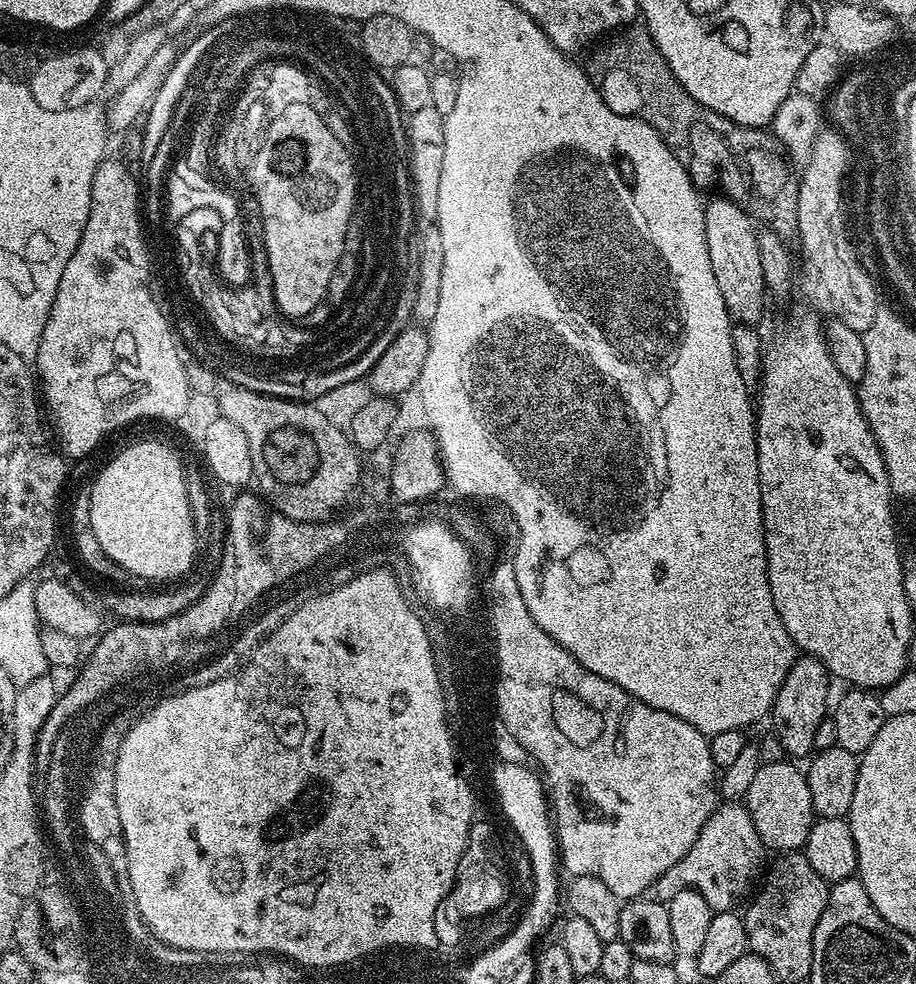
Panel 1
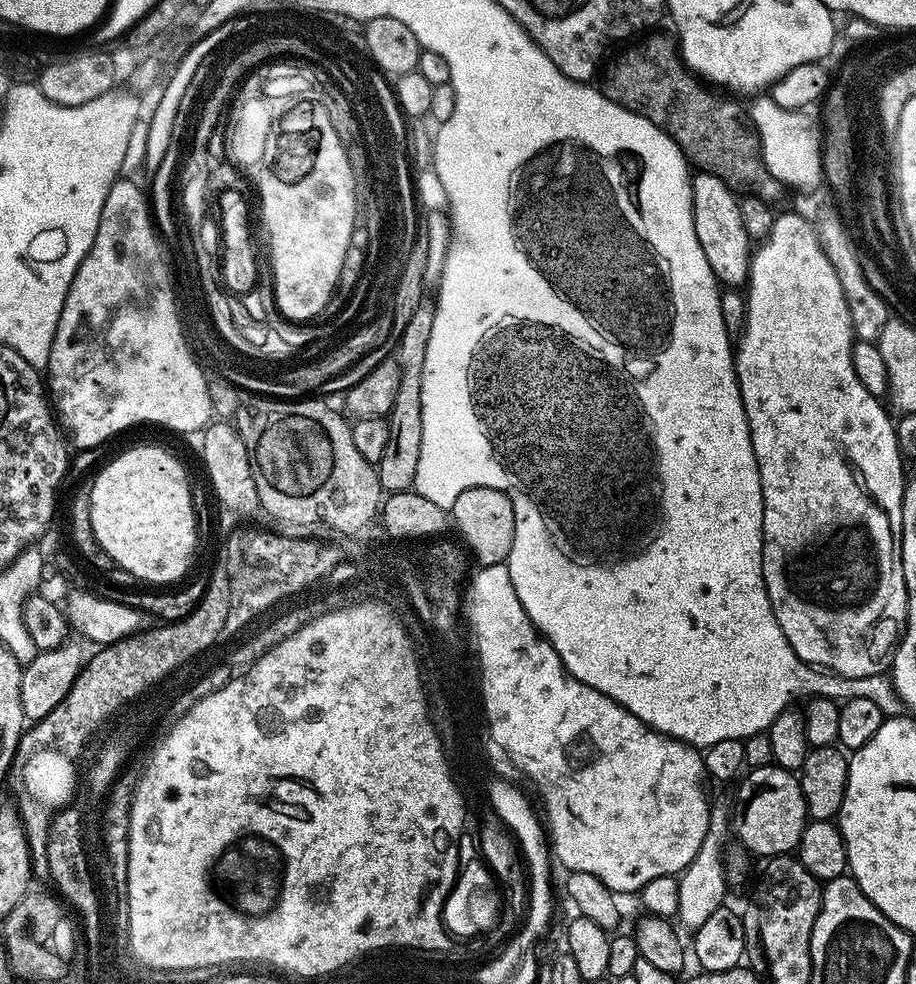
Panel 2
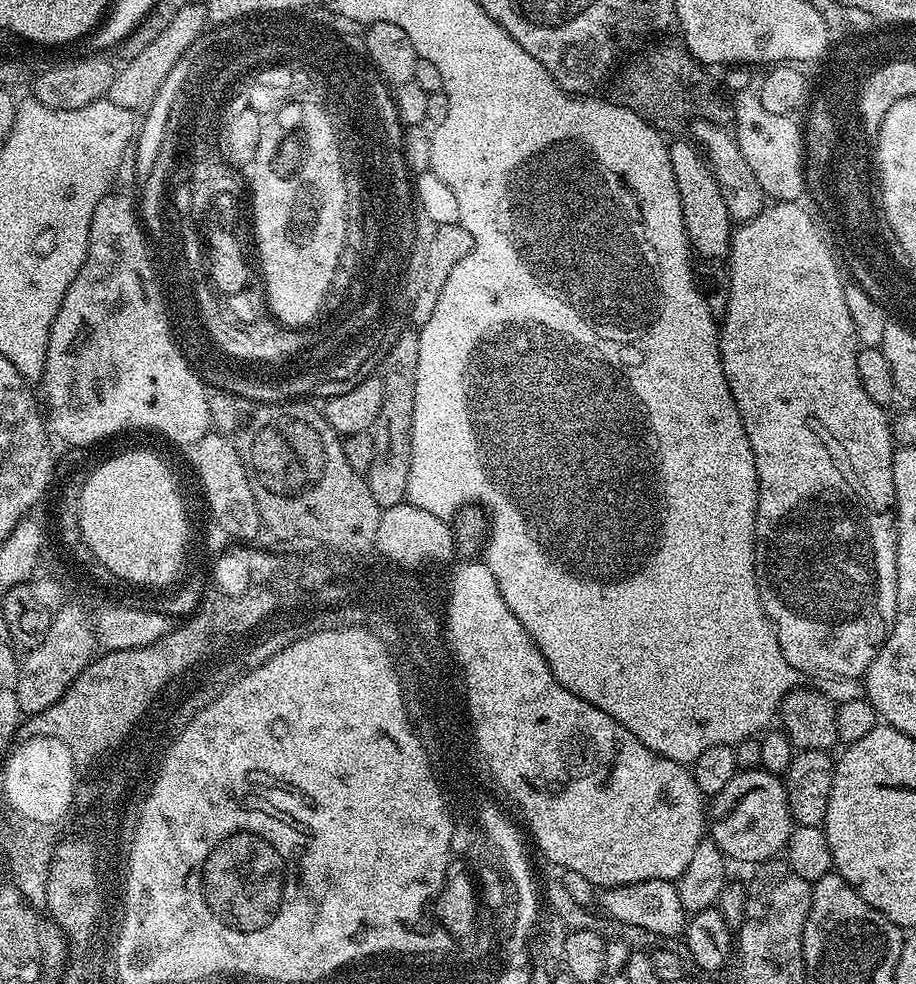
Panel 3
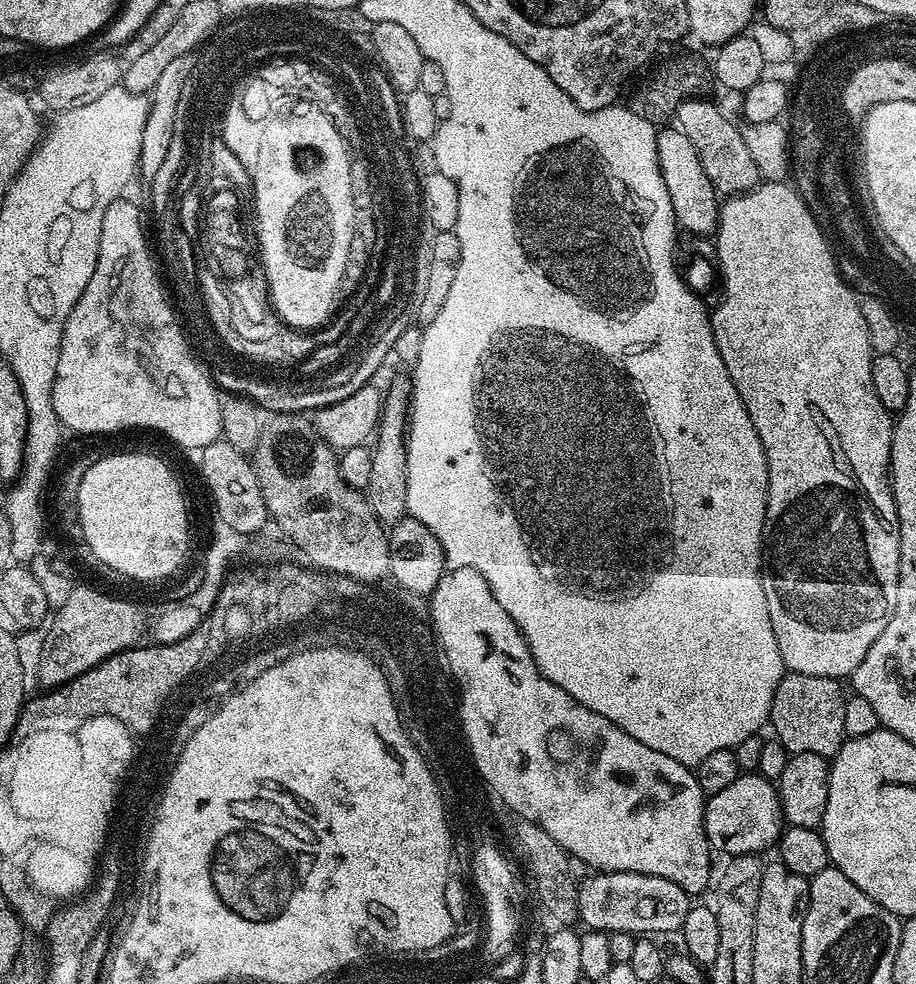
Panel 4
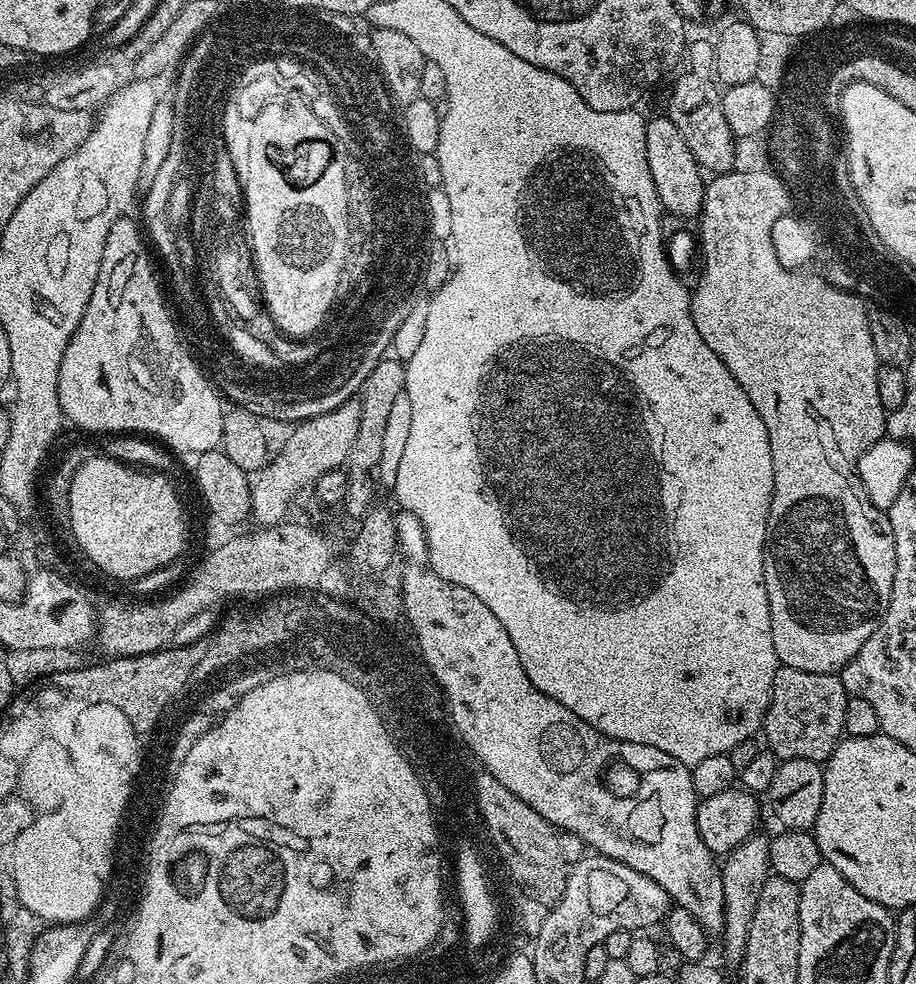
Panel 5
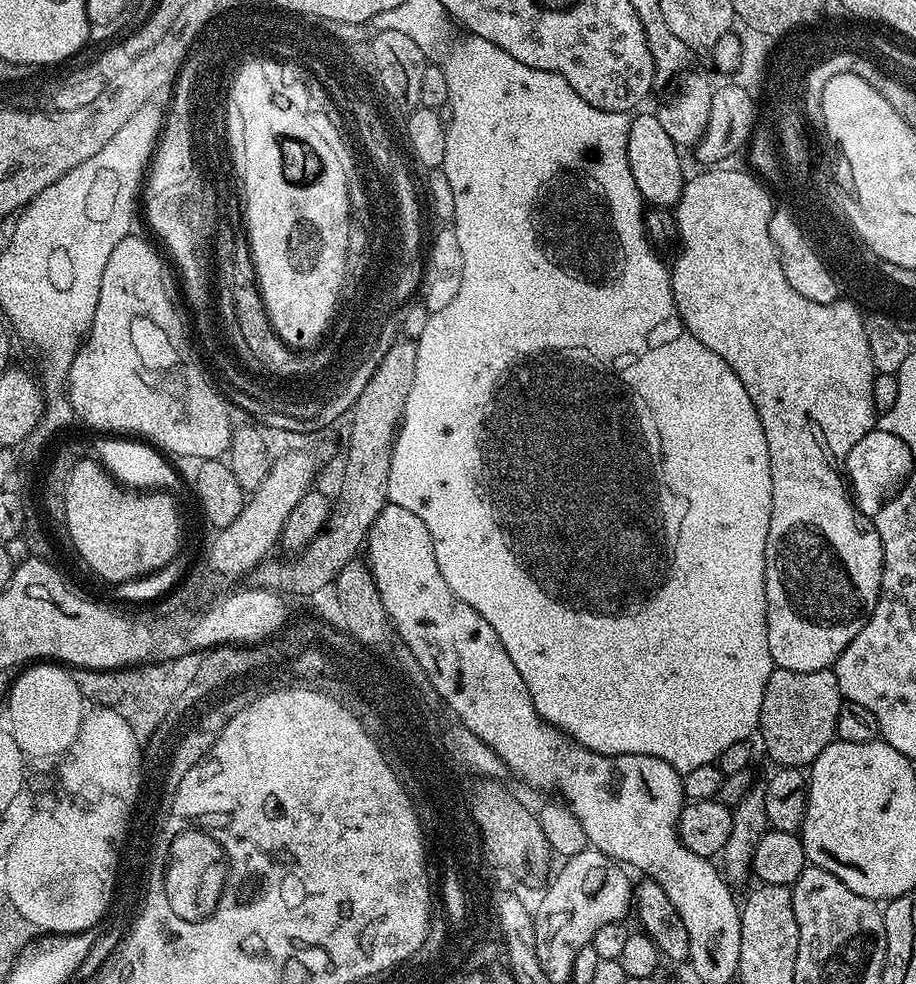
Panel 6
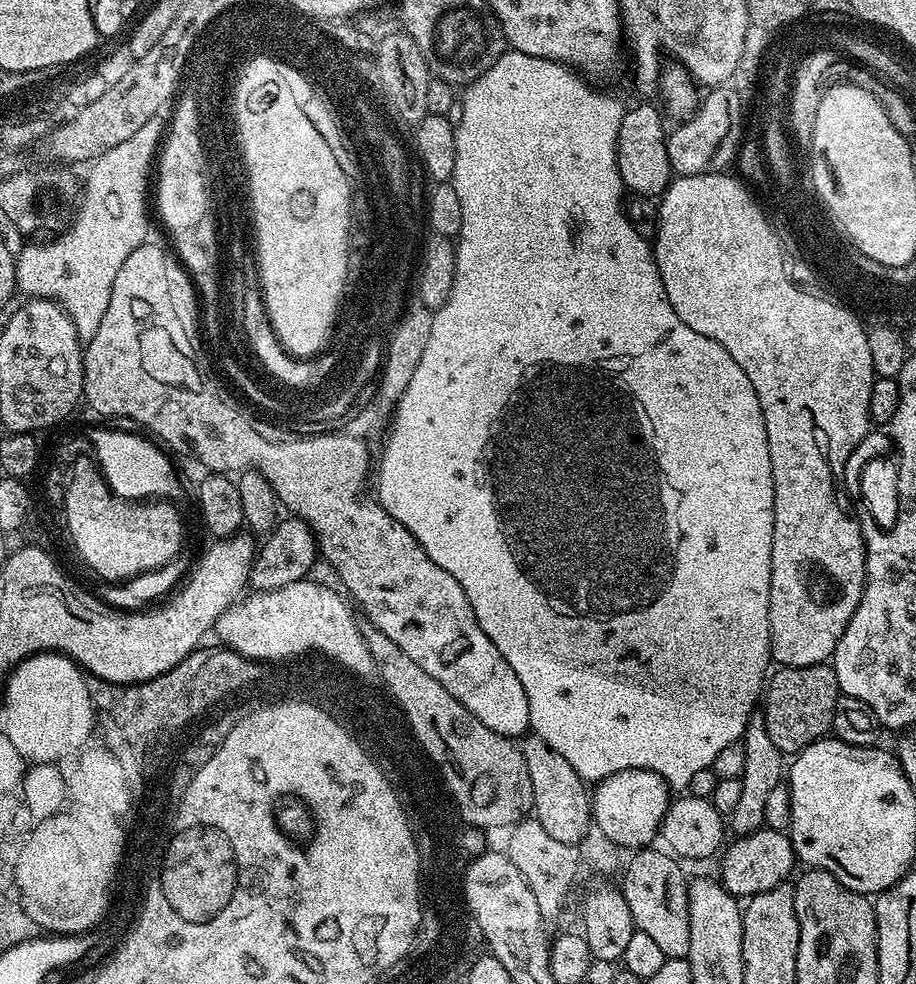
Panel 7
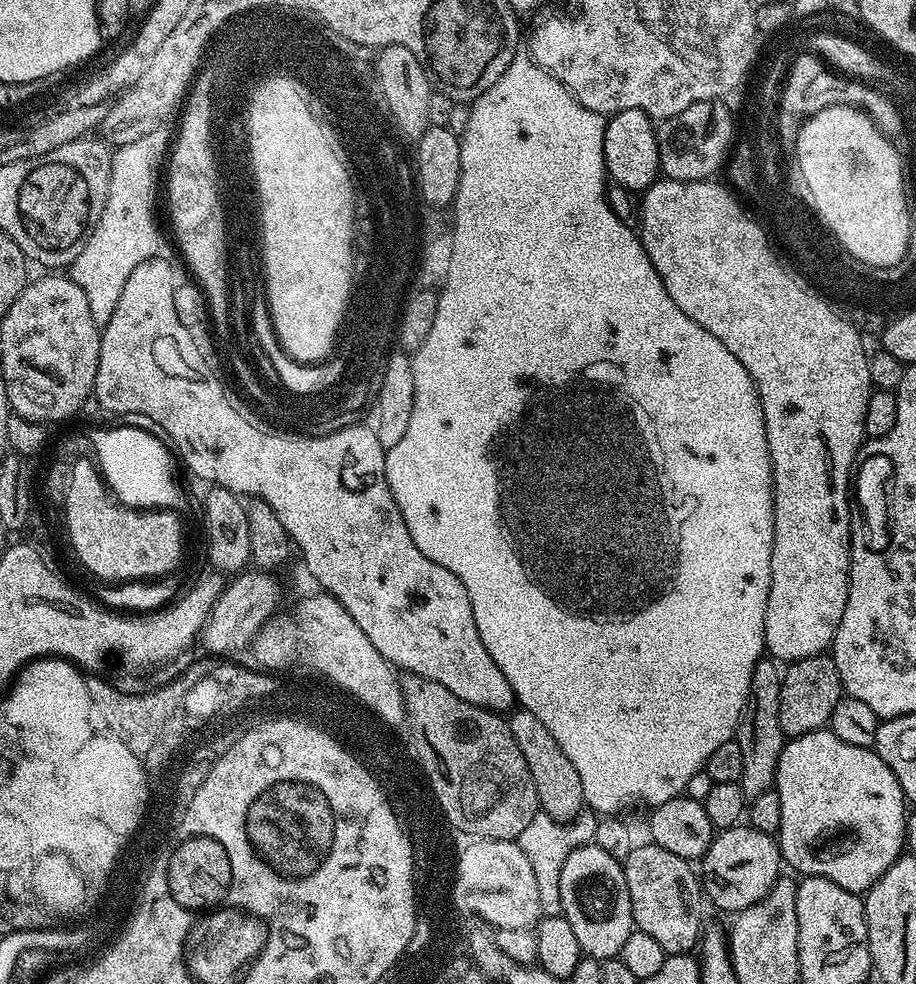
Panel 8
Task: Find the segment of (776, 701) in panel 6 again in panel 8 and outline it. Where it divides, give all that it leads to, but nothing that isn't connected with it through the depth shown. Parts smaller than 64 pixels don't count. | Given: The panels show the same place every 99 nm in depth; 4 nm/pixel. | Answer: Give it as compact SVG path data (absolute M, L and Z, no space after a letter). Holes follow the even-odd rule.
M828 654L791 661L783 669L779 694L780 721L785 737L821 731L830 714L834 714L834 706L838 706L842 695L838 666Z

